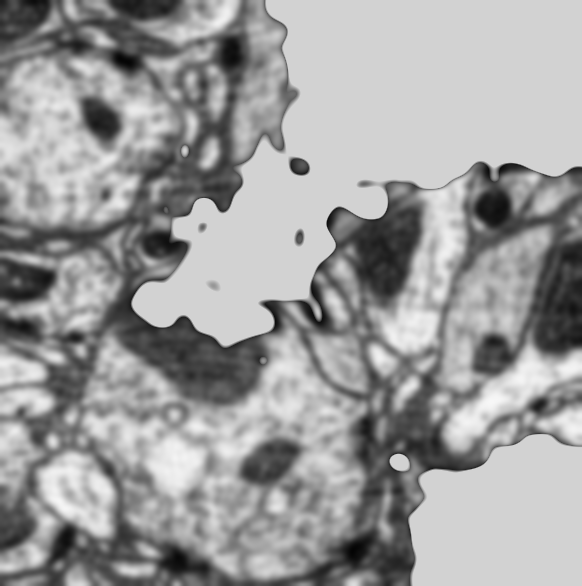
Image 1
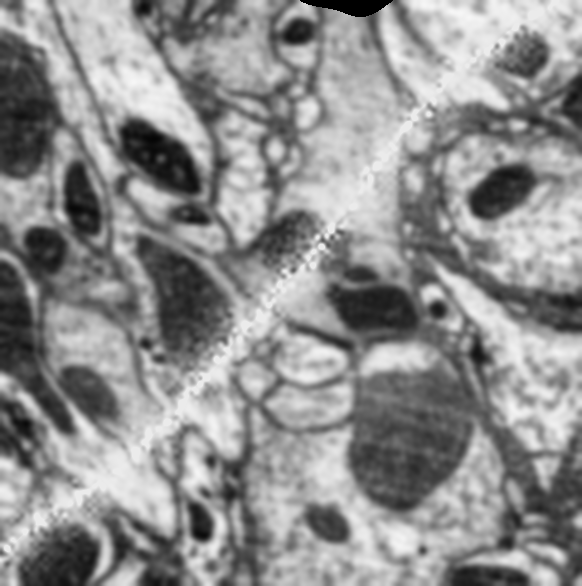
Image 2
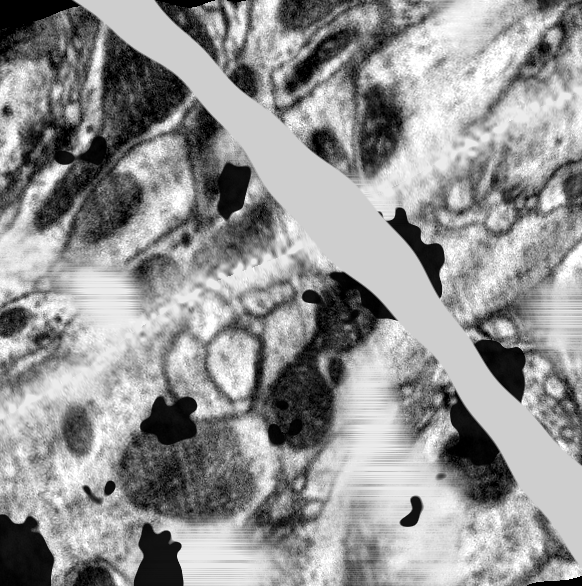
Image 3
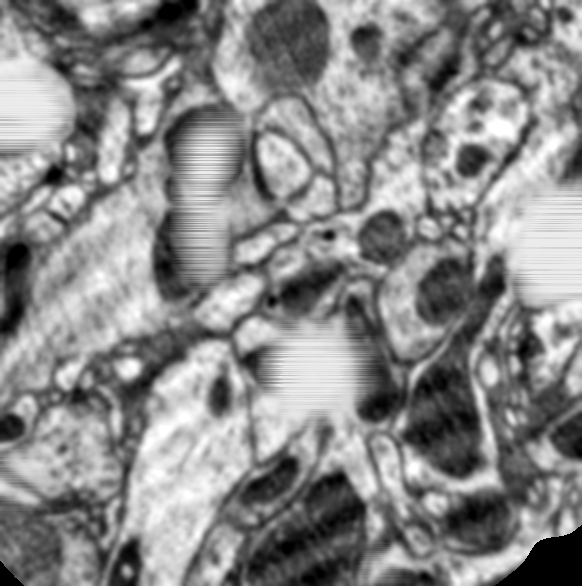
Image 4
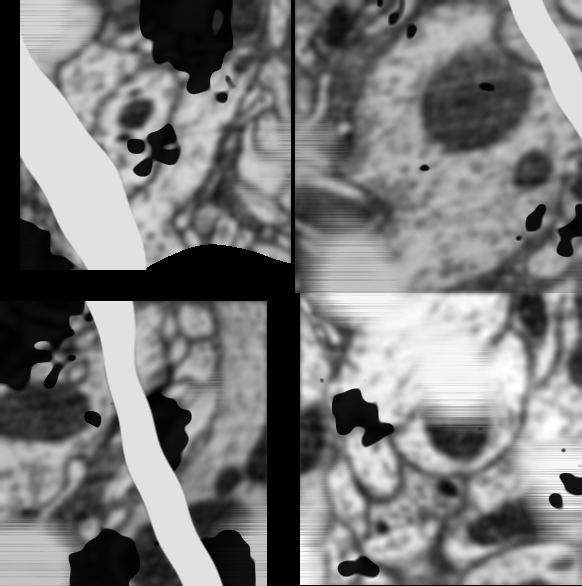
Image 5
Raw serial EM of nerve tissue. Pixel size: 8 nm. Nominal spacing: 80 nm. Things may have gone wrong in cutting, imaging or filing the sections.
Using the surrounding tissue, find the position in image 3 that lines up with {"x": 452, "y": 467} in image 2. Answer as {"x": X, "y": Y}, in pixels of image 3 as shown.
{"x": 189, "y": 520}

